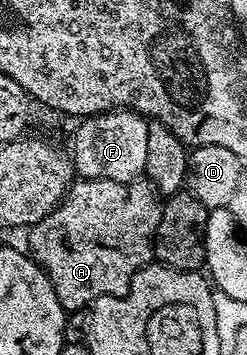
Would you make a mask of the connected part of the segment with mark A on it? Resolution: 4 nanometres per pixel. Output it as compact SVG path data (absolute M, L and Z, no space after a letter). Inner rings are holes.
M88 177L75 182L62 204L28 229L28 252L46 271L67 311L85 310L98 297L121 297L129 291L130 280L154 256L154 232L162 214L160 194L149 180L116 183Z

